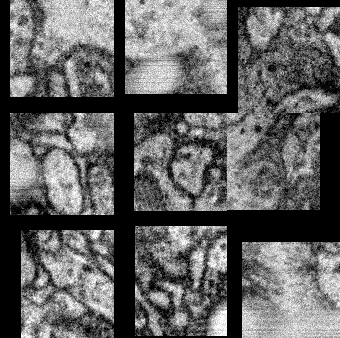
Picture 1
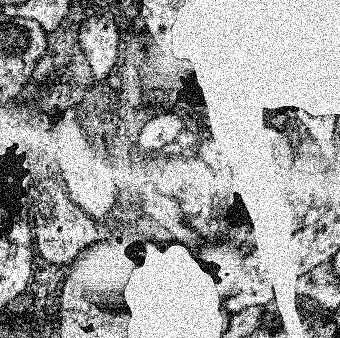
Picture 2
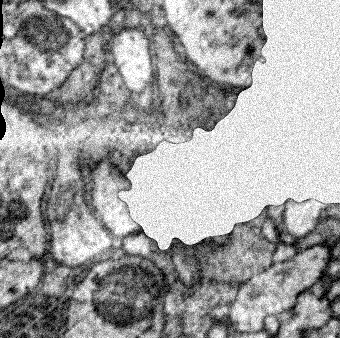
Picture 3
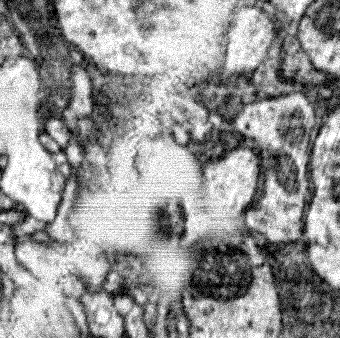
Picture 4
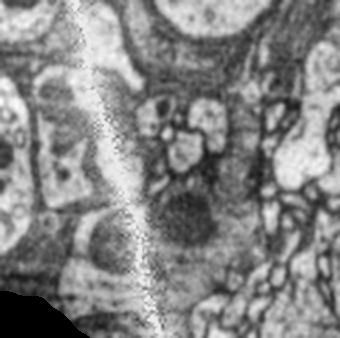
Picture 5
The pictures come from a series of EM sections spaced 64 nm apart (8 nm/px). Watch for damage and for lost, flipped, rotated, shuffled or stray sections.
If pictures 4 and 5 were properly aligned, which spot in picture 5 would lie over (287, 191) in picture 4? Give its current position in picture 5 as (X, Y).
(56, 161)

